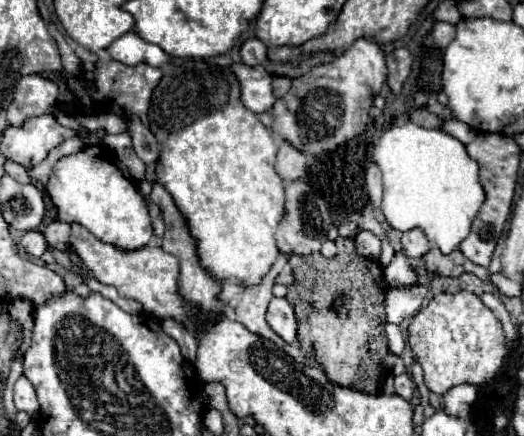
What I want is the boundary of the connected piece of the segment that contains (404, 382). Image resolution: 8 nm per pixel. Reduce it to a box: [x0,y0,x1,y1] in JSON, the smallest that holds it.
[394,373,414,401]

